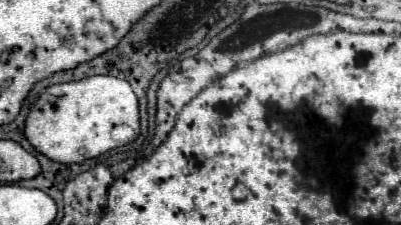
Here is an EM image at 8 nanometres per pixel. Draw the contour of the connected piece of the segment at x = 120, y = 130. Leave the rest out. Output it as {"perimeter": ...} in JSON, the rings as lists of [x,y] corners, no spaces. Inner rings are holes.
{"perimeter":[[[91,76],[79,82],[57,84],[43,90],[25,120],[29,144],[61,164],[79,164],[111,148],[124,146],[139,134],[139,106],[129,82],[115,76]]]}

